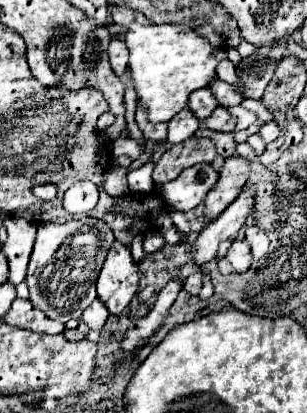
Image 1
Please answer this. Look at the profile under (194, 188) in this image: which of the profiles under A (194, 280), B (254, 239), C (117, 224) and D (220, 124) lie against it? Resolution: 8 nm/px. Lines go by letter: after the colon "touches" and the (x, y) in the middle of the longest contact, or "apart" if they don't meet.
A: apart
B: apart
C: touches (162, 199)
D: apart

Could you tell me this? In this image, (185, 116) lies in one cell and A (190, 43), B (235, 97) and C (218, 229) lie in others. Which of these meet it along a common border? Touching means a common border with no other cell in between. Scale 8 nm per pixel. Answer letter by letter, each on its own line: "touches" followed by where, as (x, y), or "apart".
A: touches (178, 113)
B: apart
C: apart

